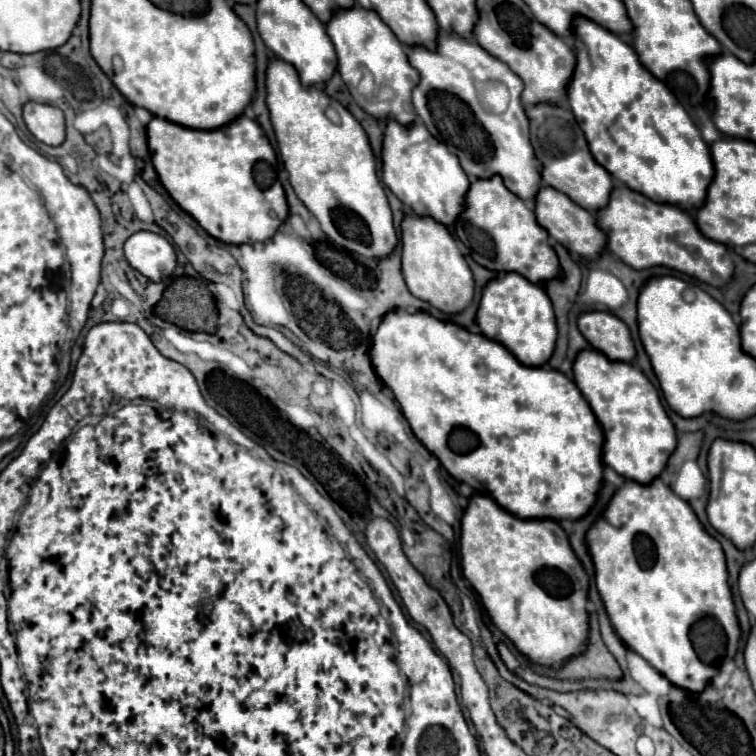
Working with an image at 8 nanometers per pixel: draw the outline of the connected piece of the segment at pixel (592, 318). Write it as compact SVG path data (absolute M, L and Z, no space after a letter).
M608 311L582 313L578 329L594 349L612 361L632 361L636 355L628 327Z

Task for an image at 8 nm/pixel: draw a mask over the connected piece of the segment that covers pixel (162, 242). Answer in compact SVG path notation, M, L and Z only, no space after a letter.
M138 231L124 243L128 263L150 281L164 281L176 271L176 251L162 235Z

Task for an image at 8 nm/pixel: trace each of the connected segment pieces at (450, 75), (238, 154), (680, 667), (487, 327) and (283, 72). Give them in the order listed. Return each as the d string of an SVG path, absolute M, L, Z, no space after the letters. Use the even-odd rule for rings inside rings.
M444 31L438 33L434 51L424 45L408 47L408 61L420 73L420 83L412 89L412 103L428 131L460 159L468 175L484 179L500 175L512 193L532 203L540 189L540 163L532 151L528 117L520 103L520 93L524 89L520 77L512 73L504 61L496 61L490 53L484 53L476 41ZM476 81L504 83L510 89L508 109L500 115L484 111L478 103Z
M240 115L224 127L202 131L152 117L148 147L166 191L214 239L234 245L266 241L286 219L288 205L276 177L276 153L252 119Z
M656 477L648 485L628 481L612 495L604 513L588 529L586 545L596 569L596 589L604 601L606 613L618 637L676 687L700 693L700 689L710 683L716 671L712 671L712 665L702 663L692 649L692 643L688 639L690 625L704 615L726 619L730 622L728 629L732 629L730 653L736 653L738 649L740 627L734 613L726 559L720 543L702 529L688 501L678 497L660 477Z
M504 273L502 277L490 279L486 283L476 311L476 323L486 337L508 347L522 365L540 367L550 359L554 351L556 321L552 313L552 303L548 301L548 295L542 287L530 283L518 273Z
M278 57L268 61L266 67L266 105L270 111L270 121L276 133L278 149L282 163L290 175L290 185L294 187L298 199L310 209L310 213L320 221L322 231L340 247L346 247L358 255L380 259L386 257L396 245L396 231L392 225L392 211L386 201L384 189L376 175L376 163L372 149L368 145L368 135L364 133L362 125L352 117L348 109L344 109L338 101L330 99L318 87L304 87L298 79L298 73L286 61ZM326 107L334 107L338 111L340 123L332 123L326 115Z

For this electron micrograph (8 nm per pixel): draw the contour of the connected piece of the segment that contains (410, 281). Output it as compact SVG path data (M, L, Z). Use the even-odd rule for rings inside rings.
M406 213L402 223L402 275L410 293L444 313L460 313L474 297L472 271L450 229L428 215Z

